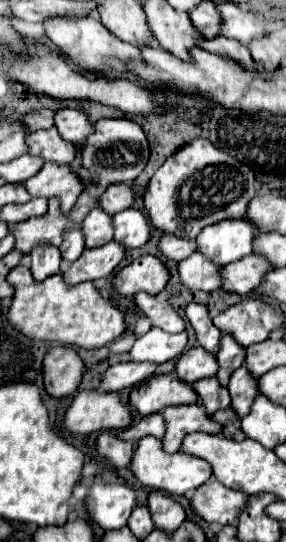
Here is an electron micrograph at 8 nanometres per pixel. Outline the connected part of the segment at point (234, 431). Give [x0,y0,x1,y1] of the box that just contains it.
[212,407,246,441]

